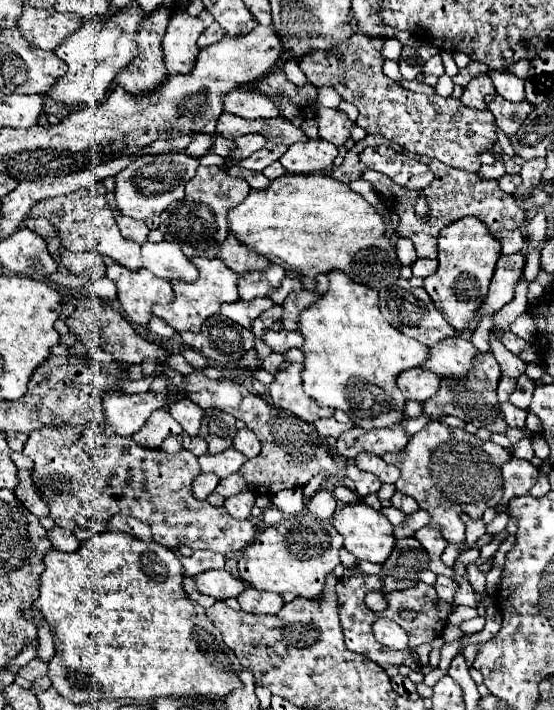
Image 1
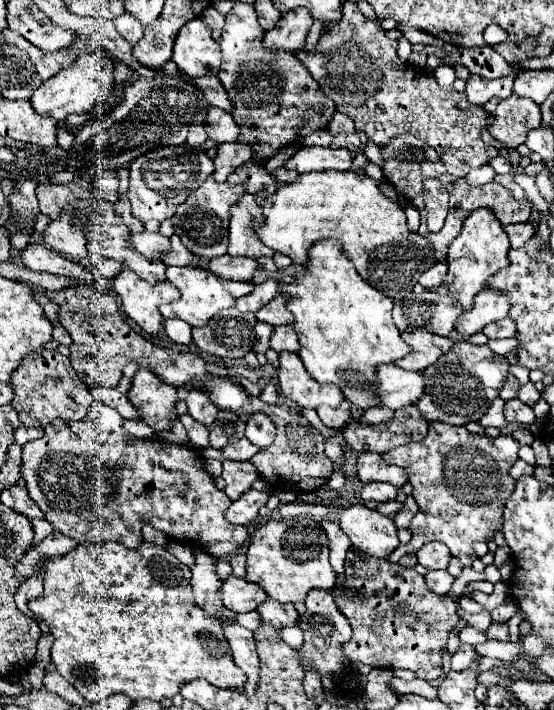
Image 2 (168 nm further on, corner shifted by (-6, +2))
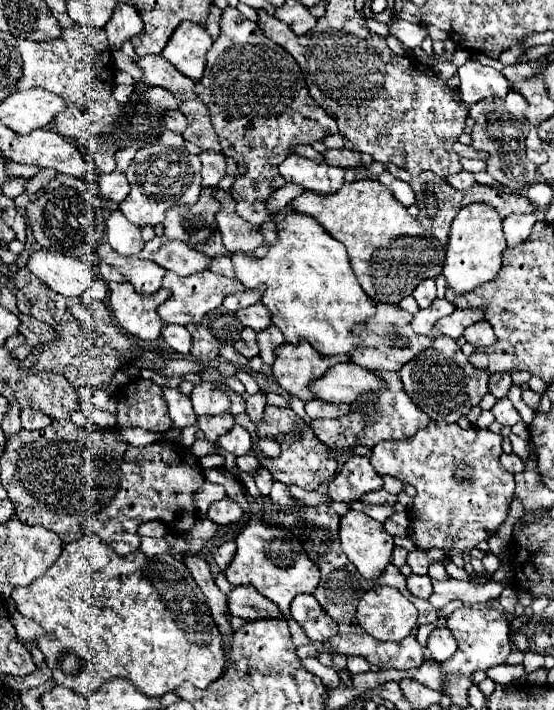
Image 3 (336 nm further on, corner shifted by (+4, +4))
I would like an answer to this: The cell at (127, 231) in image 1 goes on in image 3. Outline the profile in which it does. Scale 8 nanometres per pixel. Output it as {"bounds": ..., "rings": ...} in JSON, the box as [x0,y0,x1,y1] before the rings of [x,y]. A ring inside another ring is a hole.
{"bounds":[97,169,129,205],"rings":[[[115,169],[111,173],[101,173],[97,177],[97,185],[99,185],[99,191],[105,199],[109,199],[113,205],[119,205],[121,199],[129,193],[129,183],[125,179],[125,173]]]}

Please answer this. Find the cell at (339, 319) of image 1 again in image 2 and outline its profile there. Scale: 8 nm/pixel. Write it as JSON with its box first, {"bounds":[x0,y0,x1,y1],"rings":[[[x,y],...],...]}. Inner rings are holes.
{"bounds":[281,241,411,411],"rings":[[[319,241],[313,245],[309,253],[309,273],[299,275],[295,285],[281,285],[281,291],[291,295],[289,311],[295,315],[295,331],[299,335],[299,357],[305,365],[305,369],[311,373],[311,377],[325,385],[339,385],[343,397],[351,401],[353,405],[361,407],[363,411],[379,405],[379,391],[377,391],[377,367],[385,363],[395,363],[411,353],[411,347],[403,341],[399,329],[395,327],[391,319],[393,301],[383,295],[381,291],[373,289],[367,281],[359,277],[353,263],[343,253],[339,241]]]}

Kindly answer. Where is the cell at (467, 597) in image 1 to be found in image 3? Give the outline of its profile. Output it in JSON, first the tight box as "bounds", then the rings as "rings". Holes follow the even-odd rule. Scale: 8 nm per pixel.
{"bounds":[371,421,515,555],"rings":[[[431,421],[425,429],[419,429],[413,437],[403,441],[381,441],[373,447],[371,465],[379,475],[391,475],[399,481],[405,481],[417,489],[415,505],[411,509],[411,525],[413,525],[413,541],[421,549],[439,547],[445,555],[463,555],[471,551],[477,543],[487,541],[497,527],[505,521],[509,505],[513,501],[515,481],[509,471],[499,463],[503,437],[491,433],[487,429],[461,429],[457,423],[435,423]]]}

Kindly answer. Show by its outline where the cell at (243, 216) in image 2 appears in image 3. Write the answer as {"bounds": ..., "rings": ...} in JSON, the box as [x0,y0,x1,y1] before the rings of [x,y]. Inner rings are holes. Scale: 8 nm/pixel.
{"bounds":[214,189,263,251],"rings":[[[215,189],[214,197],[218,201],[231,201],[231,203],[223,203],[221,211],[215,215],[219,231],[223,235],[223,245],[229,251],[253,251],[259,245],[263,245],[263,235],[257,231],[257,227],[251,227],[249,223],[245,223],[245,219],[241,219],[235,213],[230,194]]]}

